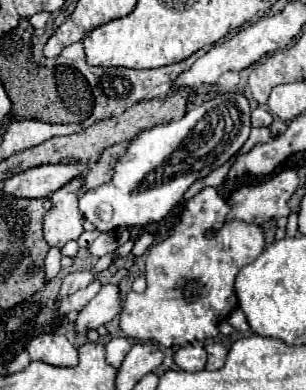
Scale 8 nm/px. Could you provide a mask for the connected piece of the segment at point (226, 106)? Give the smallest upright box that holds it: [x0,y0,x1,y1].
[79,92,251,232]

